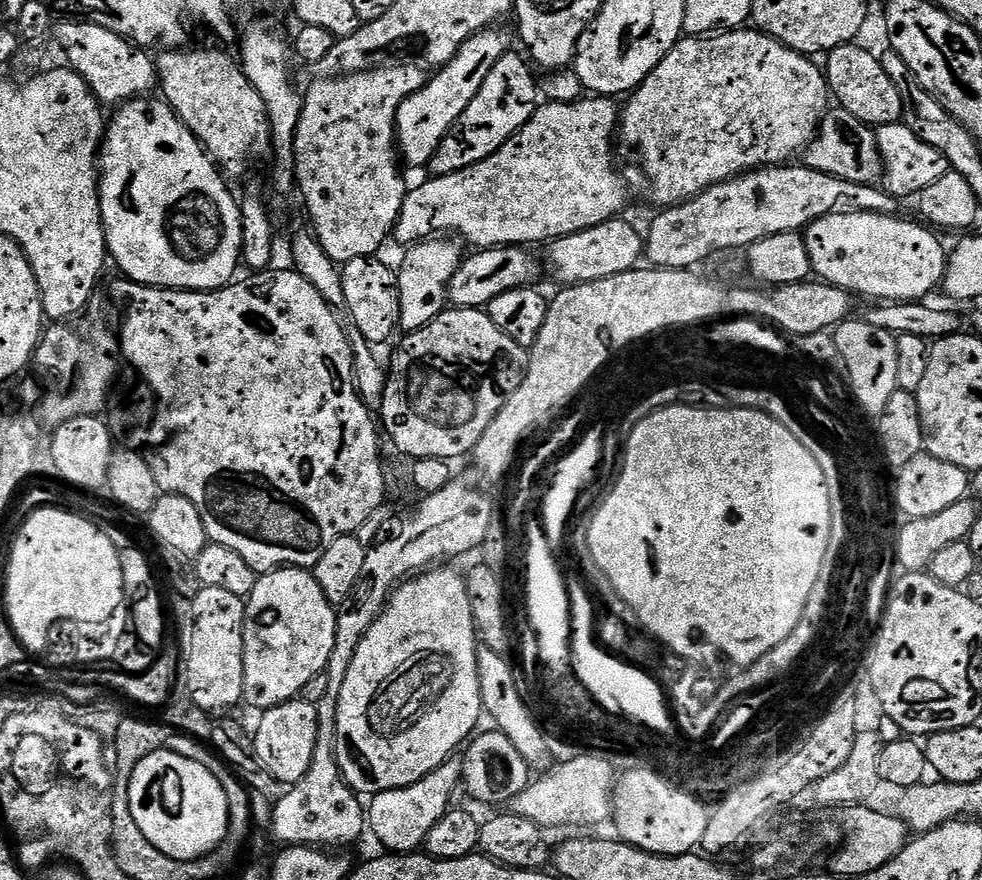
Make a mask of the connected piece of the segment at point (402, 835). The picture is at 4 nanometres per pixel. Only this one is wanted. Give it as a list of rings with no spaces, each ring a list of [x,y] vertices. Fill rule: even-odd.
[[[449,758],[410,786],[380,792],[367,801],[367,831],[376,835],[377,842],[384,847],[381,849],[392,854],[412,854],[423,849],[426,834],[430,834],[434,822],[450,811],[450,790],[460,783],[460,760]]]

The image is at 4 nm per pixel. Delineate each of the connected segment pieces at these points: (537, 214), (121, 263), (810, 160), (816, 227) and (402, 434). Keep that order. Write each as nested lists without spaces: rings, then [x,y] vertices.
[[[593,95],[591,98],[581,98],[569,104],[541,103],[530,118],[530,122],[526,122],[526,126],[522,126],[522,130],[511,136],[501,148],[494,150],[494,154],[490,154],[490,158],[482,158],[482,162],[474,162],[474,166],[466,166],[466,170],[458,170],[454,174],[427,178],[428,180],[422,181],[417,188],[409,187],[402,202],[402,210],[396,219],[394,240],[404,244],[403,246],[411,246],[419,244],[421,240],[431,240],[437,234],[451,234],[453,237],[461,236],[461,238],[456,238],[463,241],[465,245],[467,245],[466,243],[473,244],[471,247],[476,250],[529,246],[528,244],[544,246],[553,240],[561,240],[564,236],[578,234],[582,230],[593,228],[607,220],[617,219],[623,213],[620,211],[628,204],[628,184],[620,177],[620,172],[616,169],[616,160],[612,157],[612,140],[614,144],[618,136],[618,104],[617,108],[616,104],[615,99],[598,95]]]
[[[135,98],[121,103],[115,109],[116,117],[109,119],[104,133],[104,143],[98,157],[98,179],[100,181],[100,217],[104,227],[104,244],[108,247],[108,256],[121,268],[123,275],[133,284],[145,284],[151,288],[174,288],[185,292],[214,292],[217,288],[227,288],[233,283],[236,267],[241,267],[242,218],[237,197],[232,197],[228,189],[229,181],[222,175],[211,156],[204,150],[204,145],[197,140],[186,125],[176,117],[176,111],[163,98]]]
[[[839,106],[825,112],[820,119],[815,138],[802,153],[802,164],[803,167],[813,168],[822,174],[859,184],[876,184],[884,174],[884,163],[880,157],[875,131],[869,125],[858,122],[854,114]]]
[[[835,212],[818,218],[802,232],[806,250],[810,254],[813,273],[825,284],[832,284],[857,297],[873,296],[873,301],[876,302],[923,301],[931,297],[928,295],[935,288],[937,291],[944,279],[946,248],[940,245],[940,240],[936,237],[939,235],[931,227],[923,223],[915,224],[912,220],[899,220],[898,217],[899,215],[896,214],[883,216],[877,212],[855,212],[854,214]]]
[[[449,307],[447,310],[440,312],[438,315],[430,321],[426,326],[422,326],[417,330],[417,332],[409,332],[407,335],[403,337],[404,341],[400,344],[400,349],[397,350],[396,353],[392,356],[392,368],[387,369],[388,381],[386,382],[386,390],[384,391],[384,401],[382,402],[382,406],[380,407],[380,411],[378,413],[379,419],[382,421],[383,431],[386,433],[388,431],[388,436],[392,439],[392,444],[397,448],[400,452],[405,452],[408,455],[408,458],[412,460],[421,460],[422,458],[438,458],[439,460],[446,460],[449,462],[456,462],[456,459],[459,456],[467,457],[469,453],[471,453],[472,449],[476,447],[476,443],[478,442],[478,438],[482,438],[482,434],[486,430],[486,426],[490,426],[490,422],[496,417],[497,414],[502,410],[502,406],[504,405],[504,401],[507,400],[510,394],[514,394],[514,390],[518,390],[518,386],[522,386],[522,378],[524,377],[524,370],[526,367],[526,352],[525,349],[522,349],[518,346],[518,342],[514,342],[514,338],[506,338],[506,334],[502,334],[502,330],[498,330],[498,326],[494,326],[494,322],[491,318],[489,318],[487,311],[481,310],[479,308],[453,308]]]

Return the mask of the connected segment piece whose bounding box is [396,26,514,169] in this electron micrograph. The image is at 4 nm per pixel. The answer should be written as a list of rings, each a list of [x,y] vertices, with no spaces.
[[[504,26],[484,28],[478,34],[466,38],[454,54],[450,63],[445,64],[435,74],[429,75],[414,94],[410,94],[398,106],[396,111],[396,143],[403,163],[412,168],[423,169],[432,161],[438,146],[446,138],[446,134],[458,122],[462,110],[474,102],[474,94],[482,90],[482,82],[486,82],[486,74],[494,70],[494,62],[502,58],[513,47],[514,36]]]

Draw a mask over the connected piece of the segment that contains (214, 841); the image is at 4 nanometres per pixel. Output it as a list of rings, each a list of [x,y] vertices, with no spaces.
[[[167,750],[142,758],[132,772],[130,814],[152,845],[175,860],[209,856],[228,833],[228,795],[222,782],[206,766]]]

